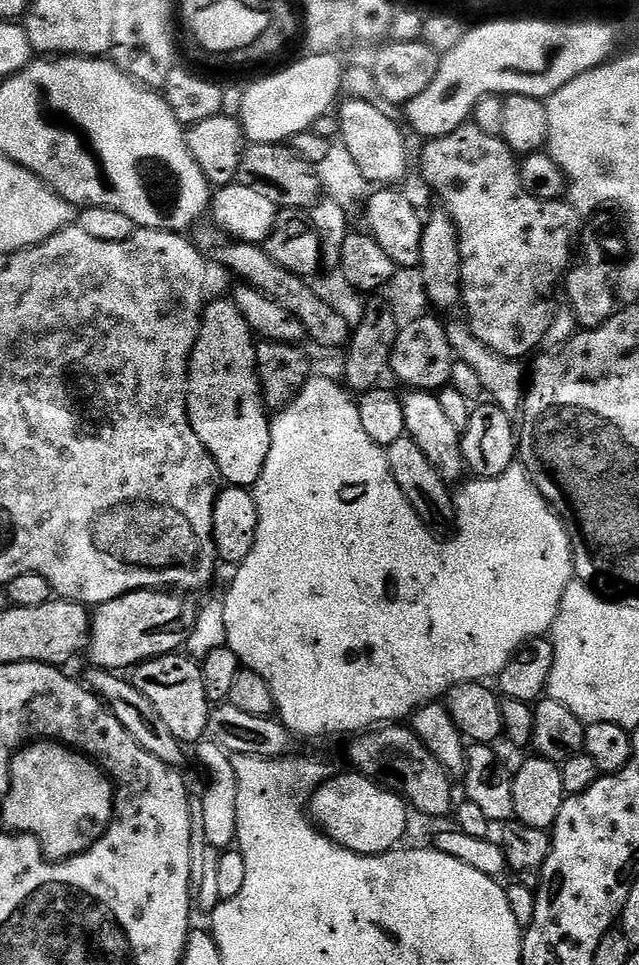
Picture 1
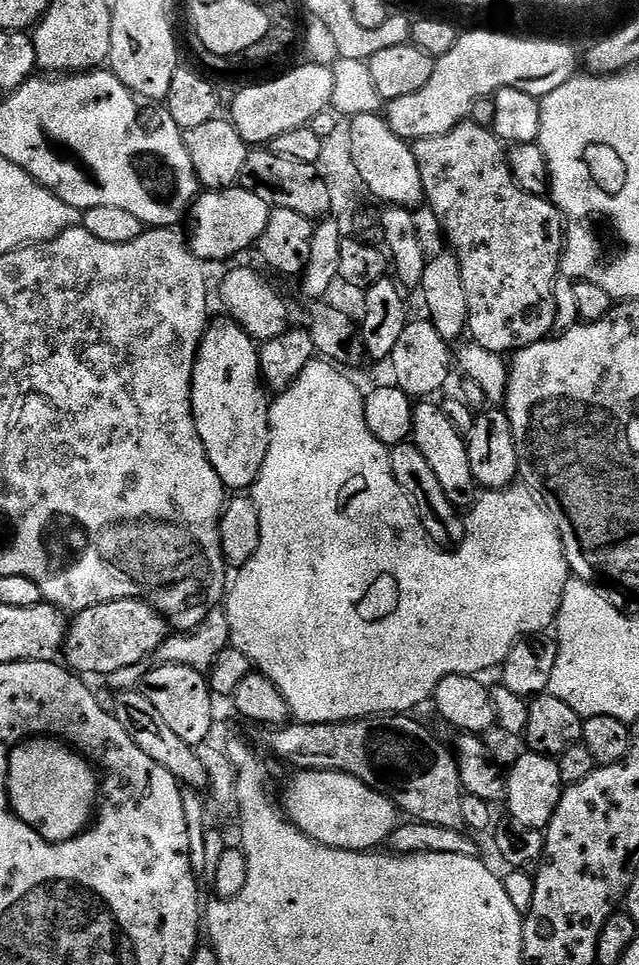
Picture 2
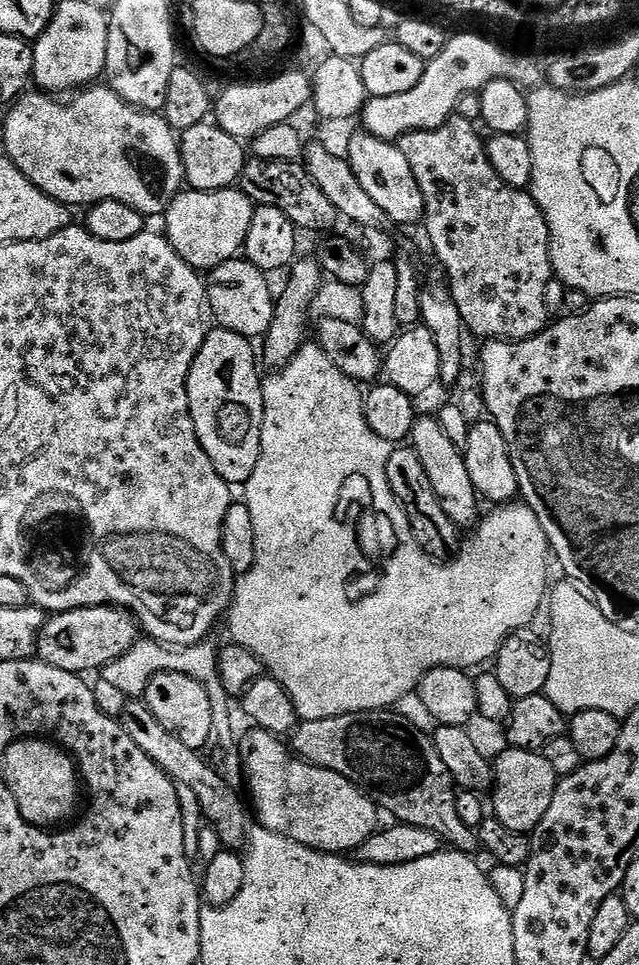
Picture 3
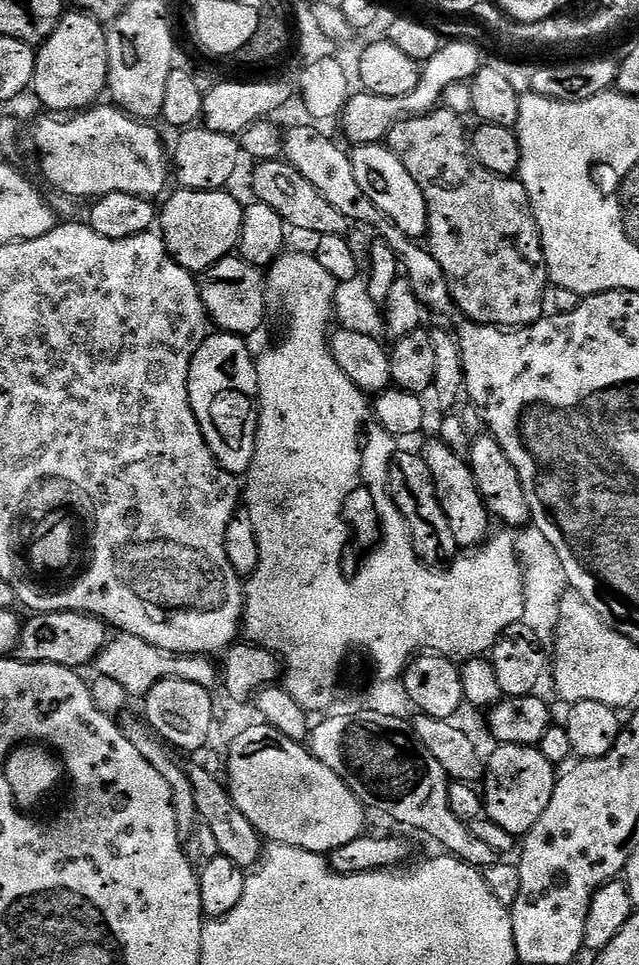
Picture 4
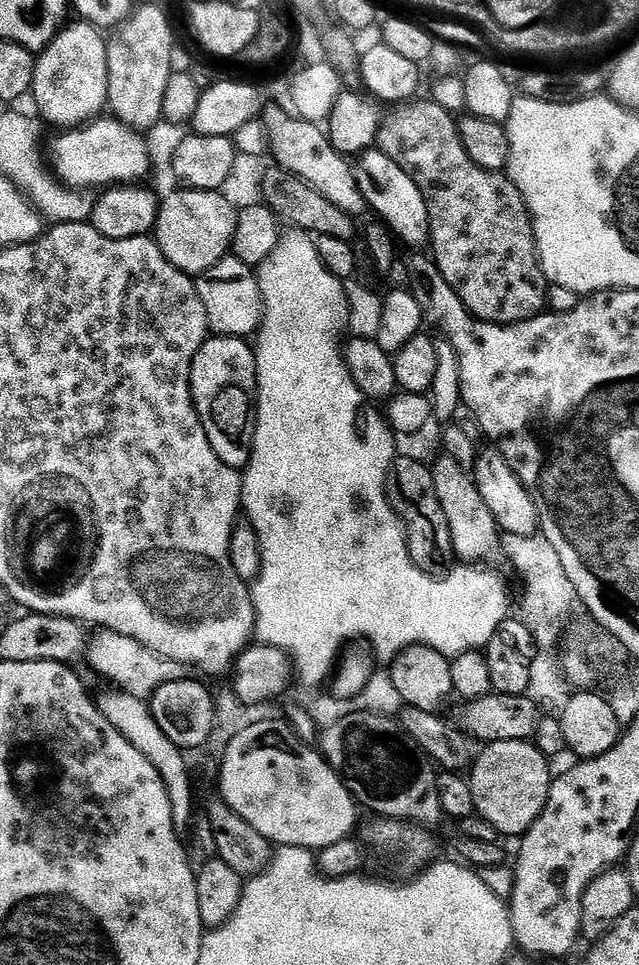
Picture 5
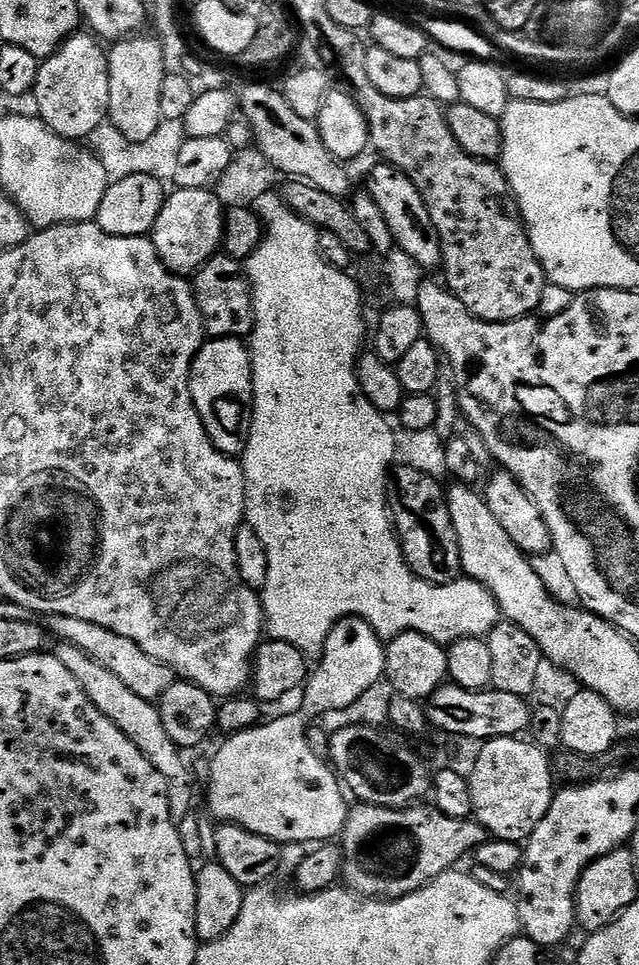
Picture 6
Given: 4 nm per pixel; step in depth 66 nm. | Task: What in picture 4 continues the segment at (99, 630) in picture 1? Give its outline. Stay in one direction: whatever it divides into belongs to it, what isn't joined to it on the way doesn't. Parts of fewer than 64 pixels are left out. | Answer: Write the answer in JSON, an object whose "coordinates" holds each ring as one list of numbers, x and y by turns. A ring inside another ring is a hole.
{"coordinates":[[41,612,29,615,29,620,23,621,20,637,14,652,26,664,57,664,73,670,83,669,83,664,91,665,96,655,106,647,110,639,109,625,97,616,89,616,87,612]]}

